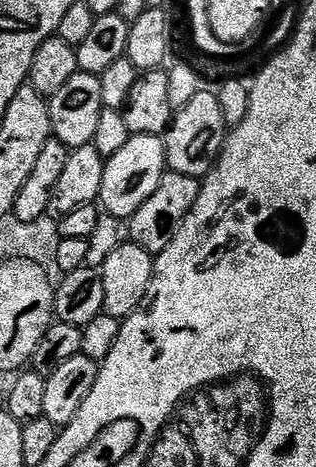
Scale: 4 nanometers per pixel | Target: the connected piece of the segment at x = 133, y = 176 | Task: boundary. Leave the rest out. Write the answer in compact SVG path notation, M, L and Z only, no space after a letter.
M131 134L127 144L115 152L115 156L105 159L103 188L99 206L104 213L113 217L128 219L139 212L139 204L159 188L159 180L167 173L165 160L165 139L159 134Z

